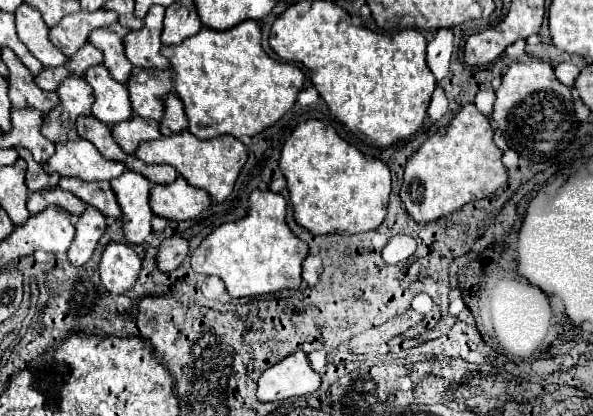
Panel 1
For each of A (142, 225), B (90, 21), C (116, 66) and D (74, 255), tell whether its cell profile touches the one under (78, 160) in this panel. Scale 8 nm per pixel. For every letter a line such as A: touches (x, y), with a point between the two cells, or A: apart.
A: touches (119, 175)
B: apart
C: apart
D: apart

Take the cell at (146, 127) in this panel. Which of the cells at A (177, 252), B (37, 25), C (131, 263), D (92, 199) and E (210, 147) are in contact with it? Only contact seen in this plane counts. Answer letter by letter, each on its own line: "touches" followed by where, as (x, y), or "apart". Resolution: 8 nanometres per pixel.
A: apart
B: apart
C: apart
D: apart
E: touches (146, 141)

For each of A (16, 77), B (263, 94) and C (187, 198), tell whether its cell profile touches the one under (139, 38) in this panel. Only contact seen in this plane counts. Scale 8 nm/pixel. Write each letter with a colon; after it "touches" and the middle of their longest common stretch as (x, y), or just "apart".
A: apart
B: touches (165, 56)
C: apart

